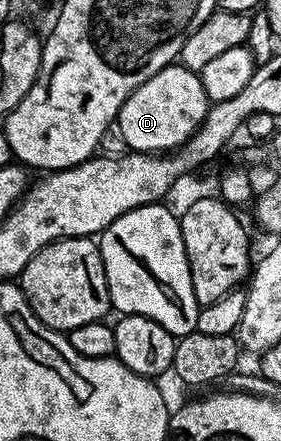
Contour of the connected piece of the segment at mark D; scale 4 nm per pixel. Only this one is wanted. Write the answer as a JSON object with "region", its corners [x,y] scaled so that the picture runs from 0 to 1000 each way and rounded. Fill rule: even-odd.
{"region":[[[616,143],[594,147],[562,170],[520,179],[434,234],[420,268],[427,311],[459,340],[488,347],[566,347],[623,342],[658,329],[712,293],[733,270],[747,231],[694,156]]]}

